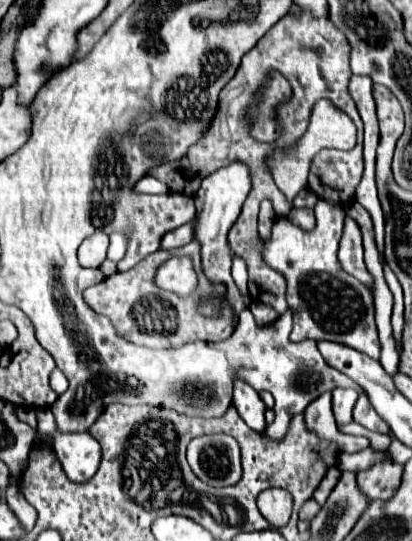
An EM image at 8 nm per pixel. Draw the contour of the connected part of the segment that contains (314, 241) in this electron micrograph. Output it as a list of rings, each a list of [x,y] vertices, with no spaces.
[[[319,197],[314,213],[316,226],[313,231],[303,231],[297,225],[291,225],[287,217],[275,217],[271,237],[261,245],[265,265],[281,273],[287,281],[285,297],[293,313],[291,341],[335,341],[379,359],[381,349],[375,327],[373,295],[363,283],[345,273],[337,259],[345,209]]]

